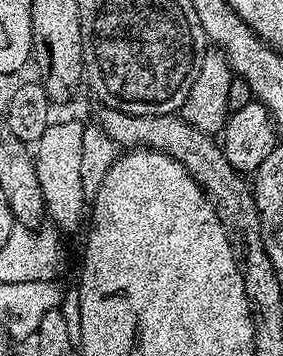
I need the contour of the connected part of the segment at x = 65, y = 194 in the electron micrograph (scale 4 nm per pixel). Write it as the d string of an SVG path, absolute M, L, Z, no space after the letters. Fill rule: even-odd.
M60 120L49 123L40 140L34 144L36 173L44 199L46 214L61 233L72 232L86 220L86 199L82 190L81 155L82 138L85 130L83 123L76 120Z

